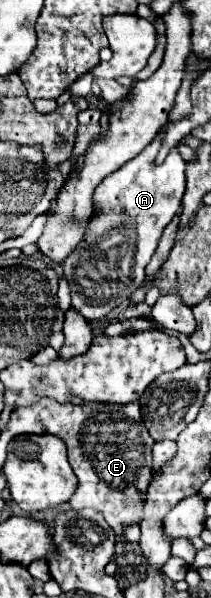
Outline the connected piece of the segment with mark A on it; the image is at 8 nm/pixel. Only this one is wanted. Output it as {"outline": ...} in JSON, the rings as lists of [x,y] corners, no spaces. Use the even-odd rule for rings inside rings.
{"outline":[[[156,135],[150,147],[146,147],[140,155],[136,155],[132,161],[122,165],[120,171],[108,175],[94,189],[94,211],[98,211],[98,215],[94,215],[94,219],[90,219],[88,223],[90,235],[106,235],[106,231],[120,227],[122,223],[126,223],[123,227],[132,229],[132,233],[138,235],[138,251],[134,255],[133,273],[136,287],[140,287],[140,283],[146,281],[144,269],[158,247],[158,239],[164,227],[174,219],[182,203],[184,185],[186,185],[186,175],[184,175],[186,161],[180,157],[180,153],[172,149],[162,165],[154,165],[158,149],[160,149],[160,135]]]}

